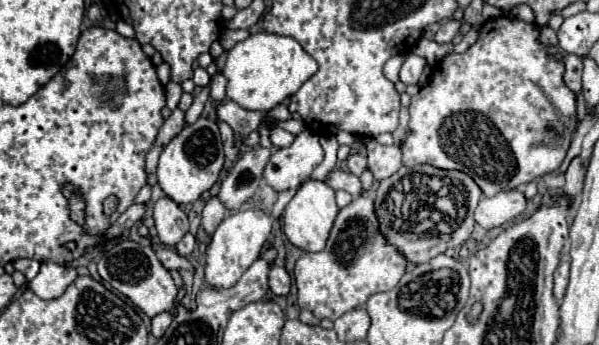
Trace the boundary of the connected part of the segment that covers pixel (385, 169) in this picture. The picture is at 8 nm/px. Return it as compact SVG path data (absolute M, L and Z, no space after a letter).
M371 138L365 144L365 148L367 148L367 160L369 160L367 166L371 168L377 180L385 180L401 168L401 148L397 144L383 146Z

